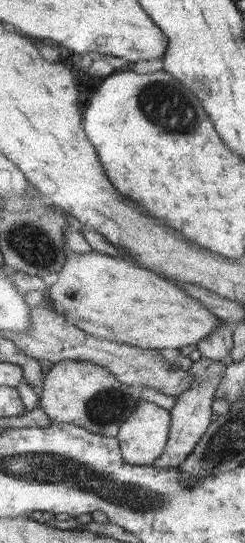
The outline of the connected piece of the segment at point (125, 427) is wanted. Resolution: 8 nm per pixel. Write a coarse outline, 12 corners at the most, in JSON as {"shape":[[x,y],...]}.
{"shape":[[138,399],[115,439],[133,466],[164,454],[171,412]]}

